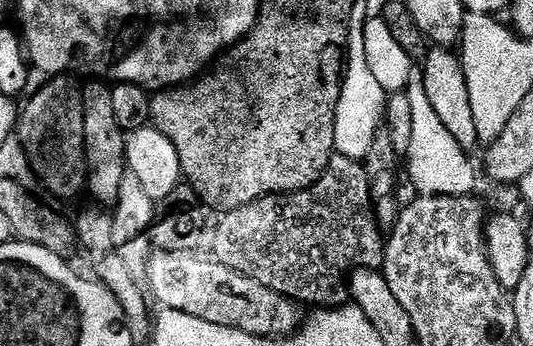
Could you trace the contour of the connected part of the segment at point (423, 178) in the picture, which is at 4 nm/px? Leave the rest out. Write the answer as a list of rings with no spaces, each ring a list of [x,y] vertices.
[[[420,66],[410,69],[410,83],[407,93],[412,102],[413,132],[412,142],[407,150],[411,162],[408,166],[417,193],[421,195],[464,196],[471,195],[475,189],[476,172],[470,162],[467,149],[456,142],[456,138],[440,121],[424,89],[423,70]]]

